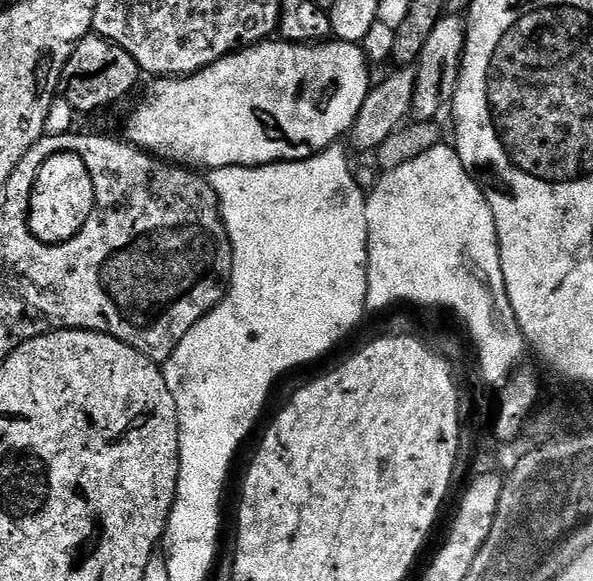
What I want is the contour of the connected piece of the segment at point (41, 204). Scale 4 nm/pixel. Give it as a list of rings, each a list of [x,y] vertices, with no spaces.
[[[73,152],[52,155],[44,160],[29,193],[28,228],[40,242],[60,245],[81,232],[96,205],[98,194],[85,162]]]

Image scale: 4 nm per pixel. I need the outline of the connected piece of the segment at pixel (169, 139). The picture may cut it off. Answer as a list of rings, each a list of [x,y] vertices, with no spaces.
[[[269,38],[263,44],[254,44],[251,48],[241,48],[239,52],[234,52],[232,55],[222,58],[218,62],[214,62],[210,66],[203,68],[201,72],[196,72],[193,76],[182,76],[179,78],[156,78],[151,81],[152,89],[148,92],[148,97],[141,102],[136,108],[136,113],[128,120],[128,136],[126,135],[127,143],[136,145],[137,149],[151,152],[153,157],[159,158],[165,162],[171,162],[177,166],[187,166],[192,170],[211,170],[214,168],[257,168],[263,164],[279,164],[285,160],[305,160],[310,158],[317,152],[323,152],[326,148],[331,148],[337,143],[339,136],[347,137],[352,131],[352,123],[354,118],[358,118],[358,110],[362,110],[362,102],[366,98],[370,87],[370,79],[368,80],[368,60],[364,57],[363,47],[360,44],[347,44],[345,40],[329,39],[327,42],[319,44],[292,44],[288,40],[279,38]]]

